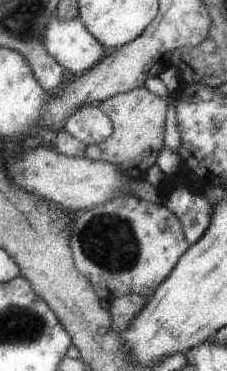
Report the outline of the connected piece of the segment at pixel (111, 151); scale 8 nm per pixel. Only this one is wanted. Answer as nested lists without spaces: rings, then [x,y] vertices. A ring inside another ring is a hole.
[[[144,86],[101,102],[99,106],[110,115],[114,130],[108,140],[88,146],[85,156],[115,164],[129,178],[145,179],[147,169],[158,163],[159,152],[166,146],[167,105],[169,103],[165,98],[155,95]]]

